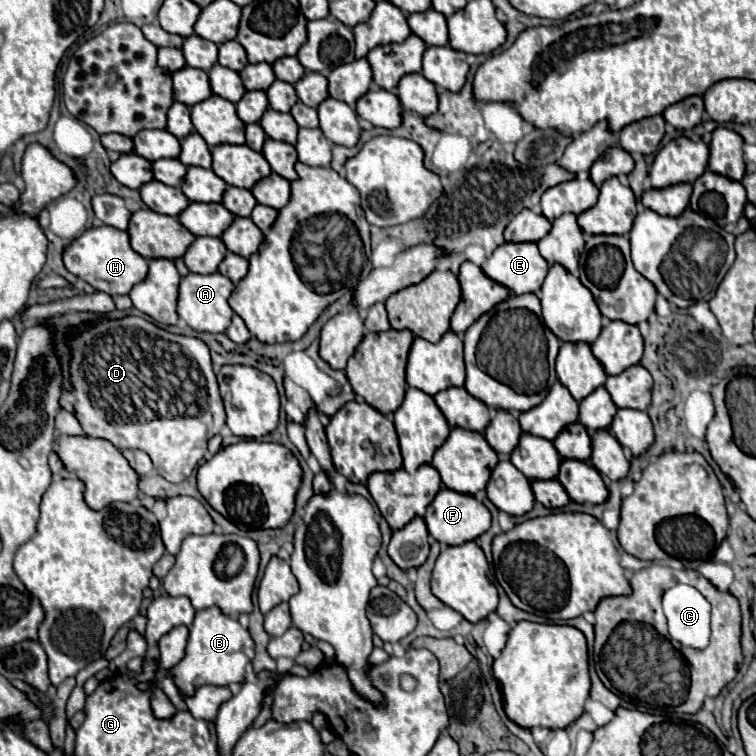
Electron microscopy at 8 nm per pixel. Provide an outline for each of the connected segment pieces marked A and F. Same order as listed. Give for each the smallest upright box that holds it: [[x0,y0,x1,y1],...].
[[178,272,234,332],[424,486,490,546]]

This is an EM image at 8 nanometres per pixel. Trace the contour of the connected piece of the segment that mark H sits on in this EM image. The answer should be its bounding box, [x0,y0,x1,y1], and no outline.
[62,226,148,296]

